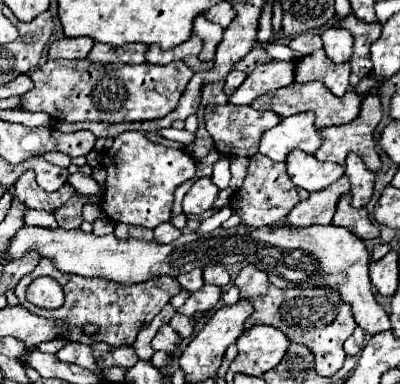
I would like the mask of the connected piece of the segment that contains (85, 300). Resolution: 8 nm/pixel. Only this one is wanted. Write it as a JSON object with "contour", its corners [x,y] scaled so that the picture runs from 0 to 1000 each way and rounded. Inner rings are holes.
{"contour":[[[105,672],[105,682],[70,719],[130,719],[135,729],[145,729],[160,750],[165,786],[145,807],[105,807],[105,802],[75,792],[70,781],[60,781],[60,750],[70,745],[70,734],[65,734],[65,724],[55,724],[50,740],[40,745],[40,771],[45,771],[50,792],[65,797],[90,823],[155,839],[160,854],[180,849],[180,859],[160,859],[155,875],[175,891],[205,891],[220,901],[240,896],[240,891],[265,891],[275,901],[330,901],[350,854],[370,849],[390,828],[390,818],[400,818],[400,807],[425,786],[425,776],[455,755],[450,740],[440,734],[440,724],[420,724],[420,719],[380,724],[355,740],[305,745],[305,740],[290,740],[290,734],[260,729],[260,724],[210,724],[210,719],[190,719],[190,714],[155,714],[150,703],[140,703],[130,693],[130,682],[120,682],[120,672]],[[210,839],[235,839],[250,854],[250,865],[240,875],[205,870],[200,849]]]}

